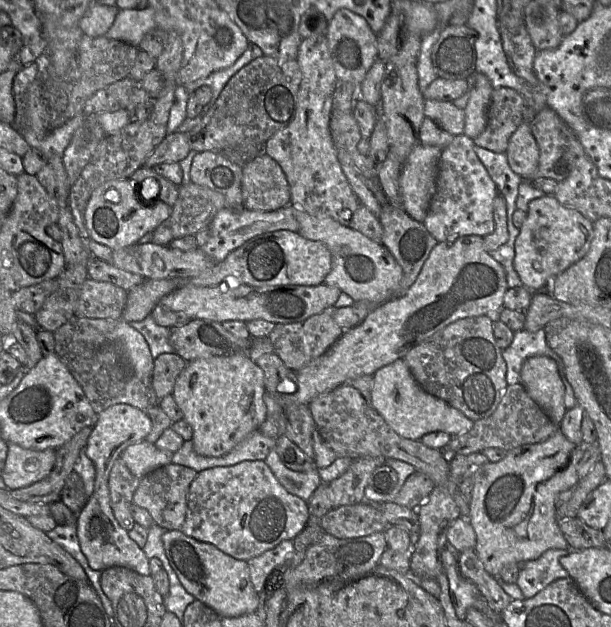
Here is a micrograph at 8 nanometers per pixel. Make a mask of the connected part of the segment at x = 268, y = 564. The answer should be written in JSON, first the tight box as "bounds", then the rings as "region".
{"bounds":[248,540,293,595],"region":[[[284,540],[276,547],[248,561],[251,582],[258,594],[263,595],[265,593],[268,576],[276,569],[286,566],[290,562],[293,553],[293,541]]]}

